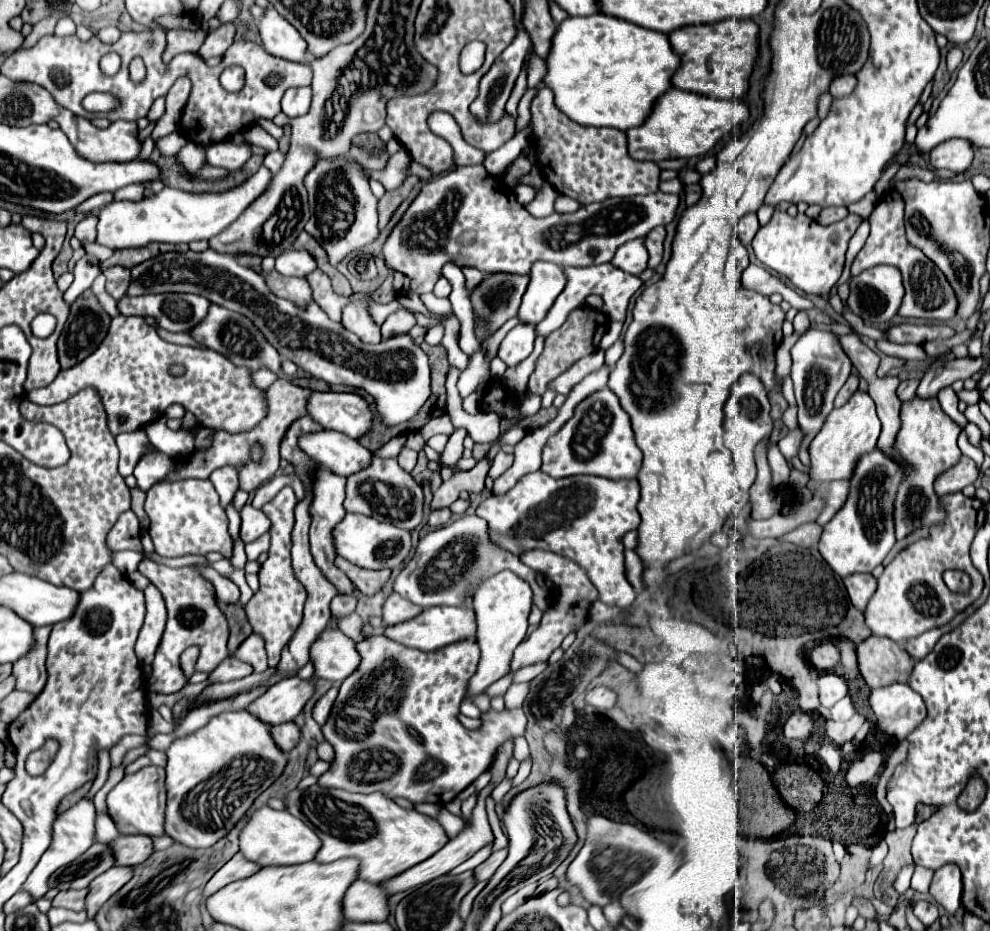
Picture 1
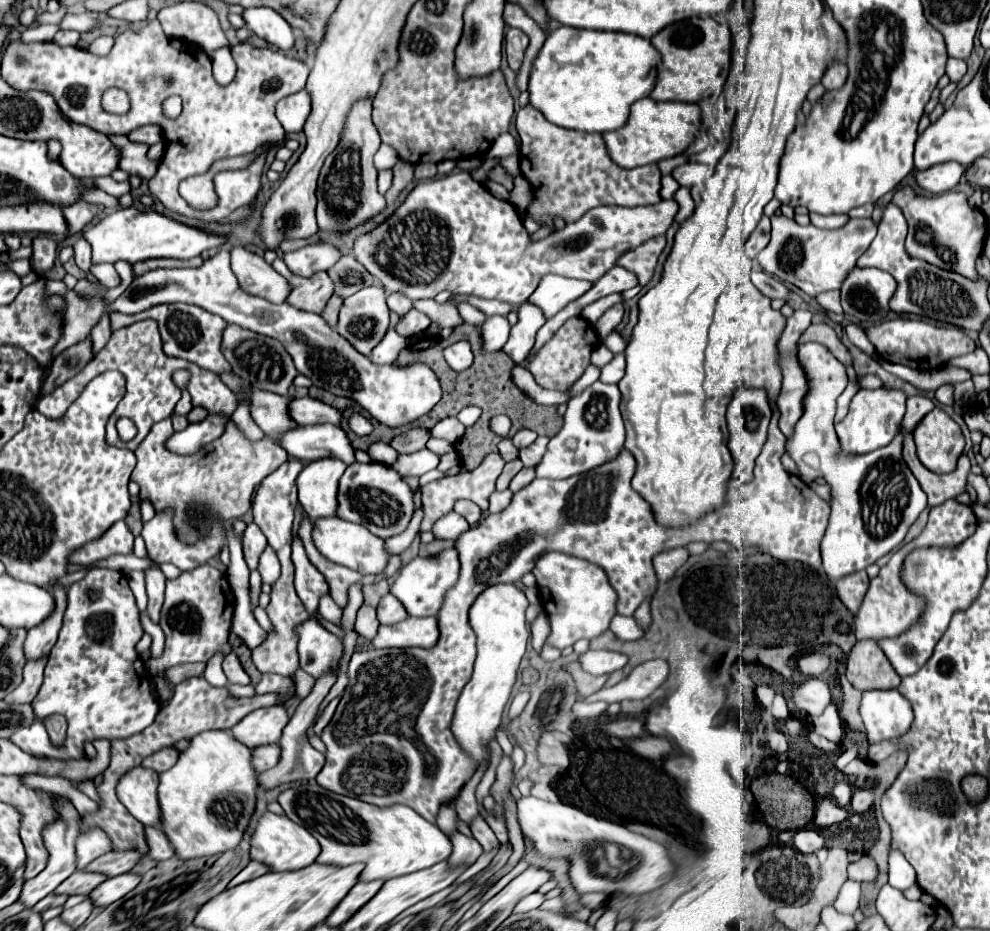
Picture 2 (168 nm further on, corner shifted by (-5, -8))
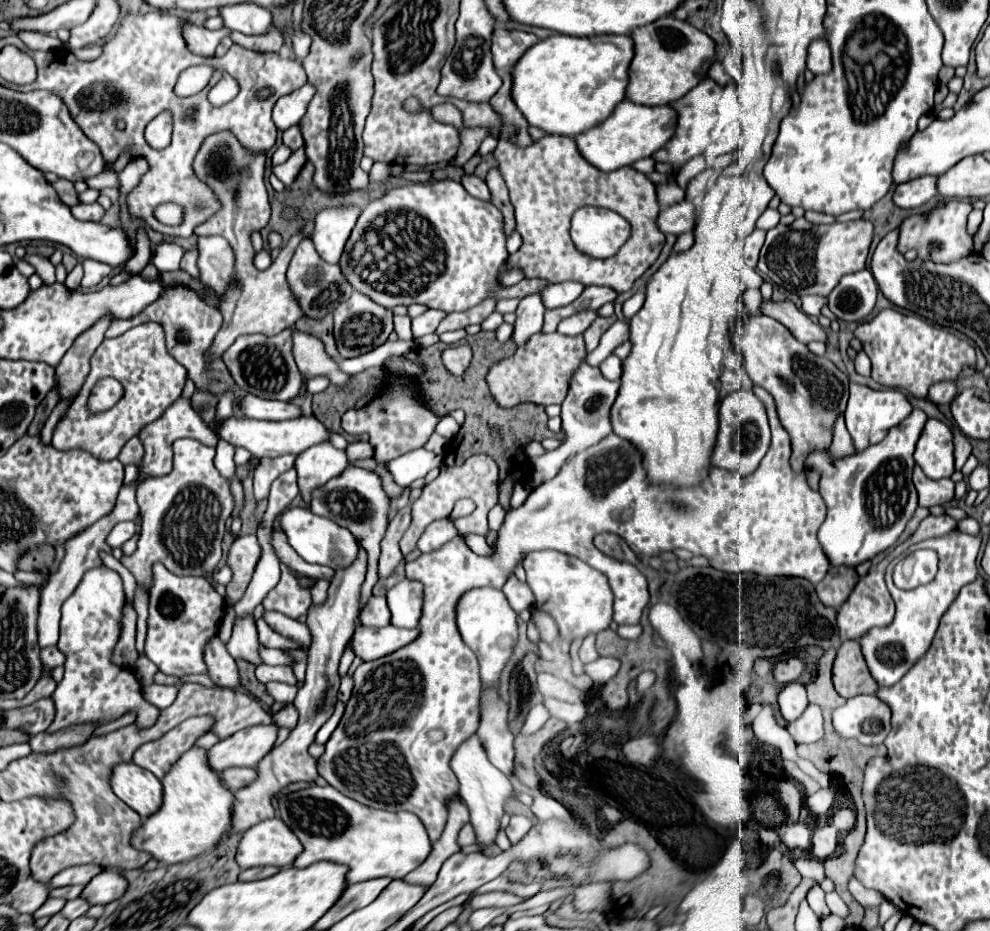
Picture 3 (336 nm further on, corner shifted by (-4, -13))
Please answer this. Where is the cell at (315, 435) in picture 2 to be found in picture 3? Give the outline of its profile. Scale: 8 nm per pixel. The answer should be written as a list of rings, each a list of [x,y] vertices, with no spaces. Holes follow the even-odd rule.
[[[233,416],[231,420],[225,420],[223,426],[215,428],[213,432],[231,442],[233,446],[243,446],[247,448],[255,458],[275,458],[275,456],[285,456],[285,454],[295,454],[299,456],[313,444],[329,442],[329,432],[327,428],[315,418],[315,416],[301,416],[295,420],[283,420],[283,422],[265,422],[265,420],[251,420],[251,418],[237,418]]]

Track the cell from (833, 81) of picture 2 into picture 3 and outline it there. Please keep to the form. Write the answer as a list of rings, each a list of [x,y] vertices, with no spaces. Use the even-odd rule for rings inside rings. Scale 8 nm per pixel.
[[[817,40],[815,44],[811,44],[809,48],[809,56],[807,56],[807,68],[819,76],[819,74],[829,74],[831,72],[831,48],[827,44],[827,40]]]

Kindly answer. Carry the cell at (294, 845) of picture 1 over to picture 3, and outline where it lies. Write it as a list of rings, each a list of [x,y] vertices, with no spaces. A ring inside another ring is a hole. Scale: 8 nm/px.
[[[275,816],[251,826],[243,834],[235,860],[241,868],[289,868],[297,860],[299,852],[303,852],[303,844],[297,840],[291,828],[287,828],[287,824]]]

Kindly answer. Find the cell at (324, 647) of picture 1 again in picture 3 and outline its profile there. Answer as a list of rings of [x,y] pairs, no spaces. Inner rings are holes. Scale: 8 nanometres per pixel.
[[[265,610],[263,616],[267,618],[267,624],[269,624],[275,632],[279,632],[281,636],[285,636],[285,638],[293,640],[295,644],[299,644],[301,650],[307,652],[307,650],[311,648],[313,636],[311,636],[307,624],[303,624],[303,622],[299,622],[299,620],[293,620],[293,618],[287,618],[287,616],[281,616],[279,612],[267,612],[267,610]]]

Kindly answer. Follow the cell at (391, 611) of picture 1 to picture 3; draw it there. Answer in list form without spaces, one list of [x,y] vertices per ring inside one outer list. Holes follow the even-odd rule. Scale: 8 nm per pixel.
[[[371,596],[371,600],[367,602],[367,606],[361,612],[361,624],[373,626],[373,628],[391,624],[391,612],[389,612],[385,596]]]

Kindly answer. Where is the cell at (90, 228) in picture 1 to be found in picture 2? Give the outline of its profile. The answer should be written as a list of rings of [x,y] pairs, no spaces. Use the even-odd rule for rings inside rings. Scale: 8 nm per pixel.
[[[78,239],[74,243],[74,259],[76,259],[76,265],[82,269],[82,271],[88,271],[90,269],[90,245],[84,241],[84,239]]]

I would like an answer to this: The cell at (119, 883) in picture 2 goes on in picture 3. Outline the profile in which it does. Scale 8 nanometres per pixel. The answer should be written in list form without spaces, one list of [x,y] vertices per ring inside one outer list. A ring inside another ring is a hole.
[[[105,870],[99,876],[95,876],[91,880],[91,884],[85,886],[83,896],[89,904],[109,904],[119,900],[123,894],[127,892],[127,880],[123,880],[123,876],[115,870]]]

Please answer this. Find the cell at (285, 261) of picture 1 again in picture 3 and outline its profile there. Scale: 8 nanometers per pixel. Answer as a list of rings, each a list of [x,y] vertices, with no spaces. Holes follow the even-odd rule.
[[[325,208],[315,218],[311,240],[319,256],[329,264],[339,264],[345,242],[359,218],[359,208]]]

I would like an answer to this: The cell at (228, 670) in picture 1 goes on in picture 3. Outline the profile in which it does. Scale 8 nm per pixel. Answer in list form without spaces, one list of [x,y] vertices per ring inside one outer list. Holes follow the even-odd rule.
[[[219,638],[211,640],[211,644],[207,644],[205,658],[207,658],[207,672],[215,680],[217,686],[233,688],[233,690],[241,686],[239,668]]]

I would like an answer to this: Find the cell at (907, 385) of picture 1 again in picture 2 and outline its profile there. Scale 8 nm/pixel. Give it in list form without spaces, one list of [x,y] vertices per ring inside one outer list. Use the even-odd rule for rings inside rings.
[[[860,389],[852,403],[846,419],[836,425],[842,449],[846,453],[870,453],[888,445],[898,433],[898,425],[906,411],[906,395],[896,389]]]

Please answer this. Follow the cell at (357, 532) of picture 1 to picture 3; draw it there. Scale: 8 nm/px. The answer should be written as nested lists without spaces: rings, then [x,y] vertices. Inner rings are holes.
[[[291,508],[285,514],[281,514],[279,520],[281,520],[283,532],[289,538],[289,544],[299,552],[299,556],[303,556],[303,560],[311,564],[329,566],[333,570],[349,568],[357,560],[357,554],[359,554],[357,538],[347,528],[341,528],[339,524],[327,518],[315,516],[309,508]]]

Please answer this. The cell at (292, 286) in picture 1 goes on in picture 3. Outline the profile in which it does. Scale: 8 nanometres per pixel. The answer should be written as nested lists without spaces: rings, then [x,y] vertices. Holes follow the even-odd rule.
[[[221,236],[199,238],[199,270],[203,284],[225,294],[231,282],[235,282],[235,254],[231,244]]]

